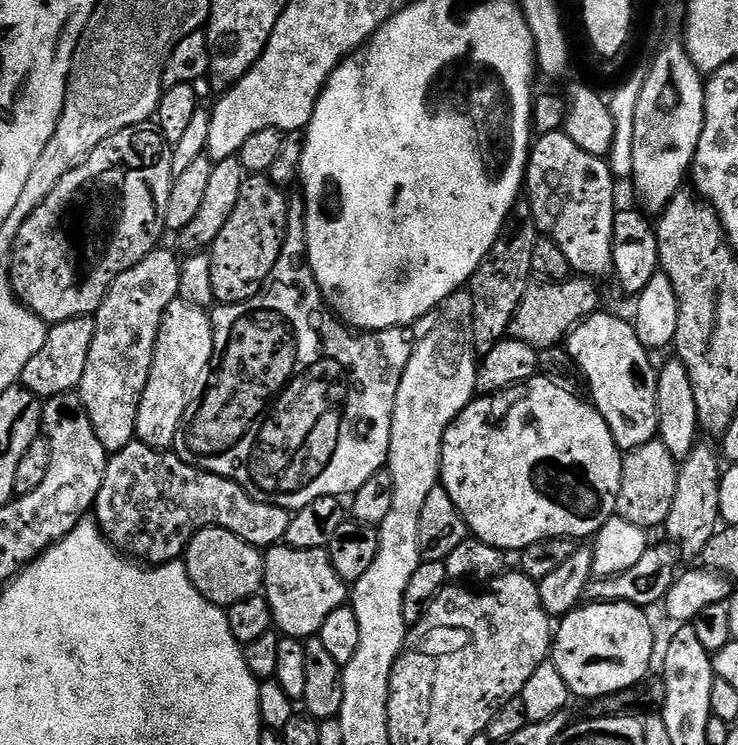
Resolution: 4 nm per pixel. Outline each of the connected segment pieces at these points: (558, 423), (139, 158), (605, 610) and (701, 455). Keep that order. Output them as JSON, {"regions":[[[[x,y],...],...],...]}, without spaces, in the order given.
{"regions":[[[[537,374],[525,384],[517,384],[505,392],[495,392],[492,396],[480,396],[473,399],[471,404],[462,410],[462,414],[446,430],[442,442],[442,458],[440,459],[440,484],[450,494],[454,506],[462,514],[468,524],[468,531],[473,537],[490,546],[499,548],[505,554],[519,554],[525,548],[534,546],[534,542],[542,542],[546,538],[581,538],[580,536],[595,537],[596,533],[606,526],[606,522],[616,515],[616,503],[622,486],[622,466],[624,456],[621,449],[616,447],[614,438],[610,434],[610,426],[602,418],[602,414],[587,399],[579,400],[572,392],[559,388],[552,380],[547,380],[544,374]]],[[[133,126],[123,128],[121,132],[115,132],[110,138],[106,138],[88,156],[85,164],[80,164],[73,172],[67,172],[54,186],[52,193],[40,203],[26,218],[22,230],[18,230],[15,240],[11,241],[12,248],[12,277],[10,283],[14,294],[38,318],[42,318],[45,324],[51,326],[61,324],[67,320],[76,320],[80,316],[91,317],[100,308],[104,297],[108,295],[112,283],[121,276],[126,270],[130,270],[138,262],[142,262],[157,247],[156,241],[156,220],[163,217],[166,206],[168,205],[168,189],[174,179],[172,175],[172,148],[167,140],[160,135],[159,131],[152,126]]],[[[577,606],[563,617],[561,624],[564,625],[561,628],[559,625],[554,632],[554,663],[573,697],[615,696],[645,679],[652,664],[652,628],[644,624],[644,614],[643,607],[635,606]]],[[[704,442],[697,443],[692,453],[678,468],[678,486],[674,490],[674,506],[663,524],[668,531],[667,539],[678,546],[681,553],[703,553],[706,542],[714,538],[720,519],[720,477],[722,475],[722,457],[715,447]]]]}

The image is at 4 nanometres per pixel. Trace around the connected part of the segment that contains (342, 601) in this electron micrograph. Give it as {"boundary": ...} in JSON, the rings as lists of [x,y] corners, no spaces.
{"boundary":[[[273,546],[267,549],[264,552],[262,594],[268,599],[275,627],[288,638],[315,637],[322,622],[326,622],[334,610],[345,607],[350,600],[349,585],[334,570],[327,548],[298,550]]]}

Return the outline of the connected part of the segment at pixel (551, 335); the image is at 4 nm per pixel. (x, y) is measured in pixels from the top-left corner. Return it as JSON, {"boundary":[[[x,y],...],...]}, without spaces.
{"boundary":[[[573,278],[561,284],[550,284],[547,282],[529,283],[528,289],[524,291],[522,302],[512,319],[512,327],[510,329],[511,339],[526,342],[531,348],[537,350],[552,348],[559,340],[561,343],[573,328],[580,325],[587,316],[594,315],[601,307],[600,292],[598,289],[592,288],[592,284],[593,281],[588,278]]]}

